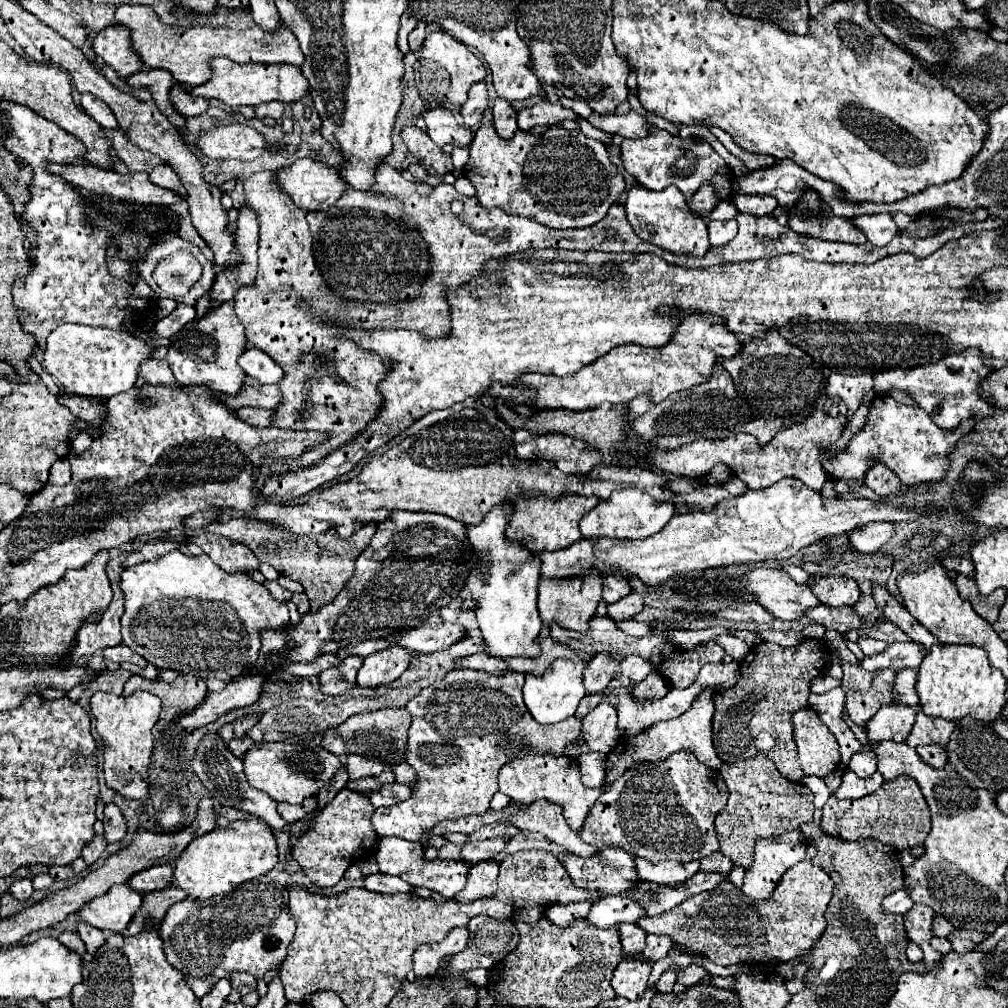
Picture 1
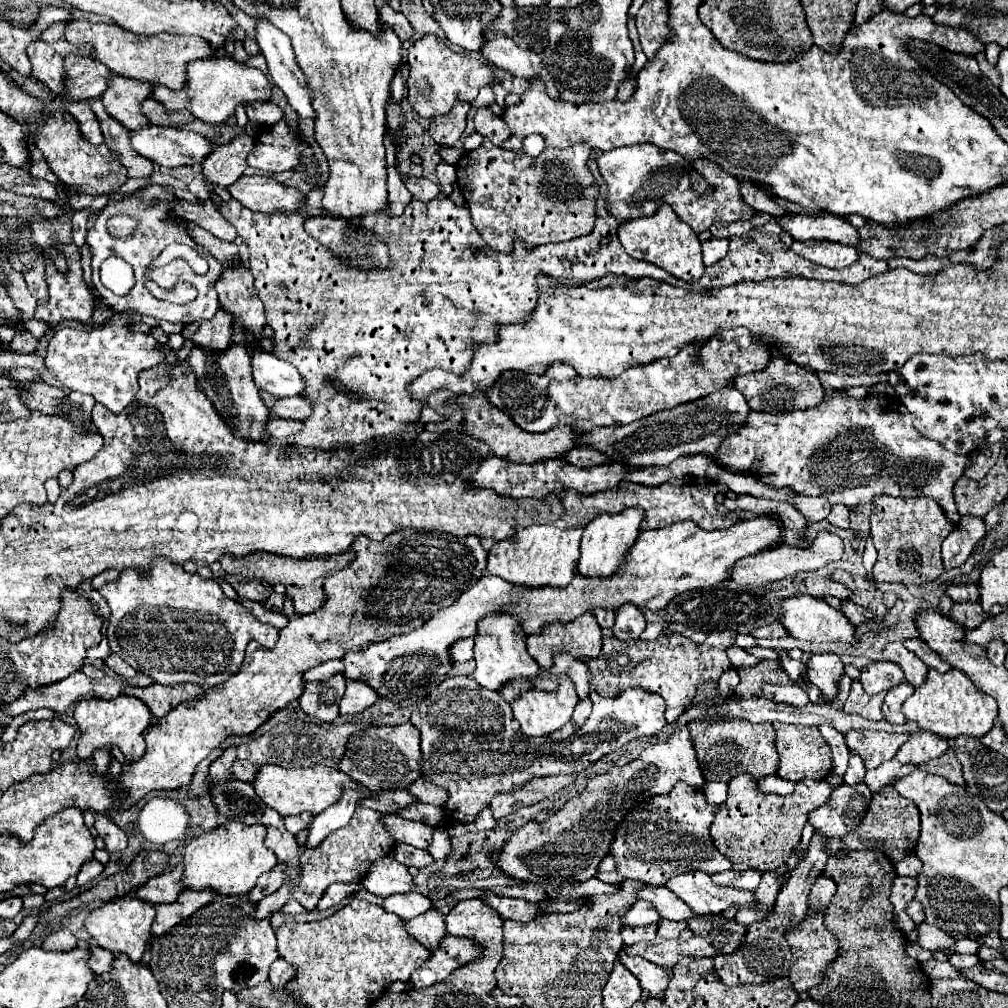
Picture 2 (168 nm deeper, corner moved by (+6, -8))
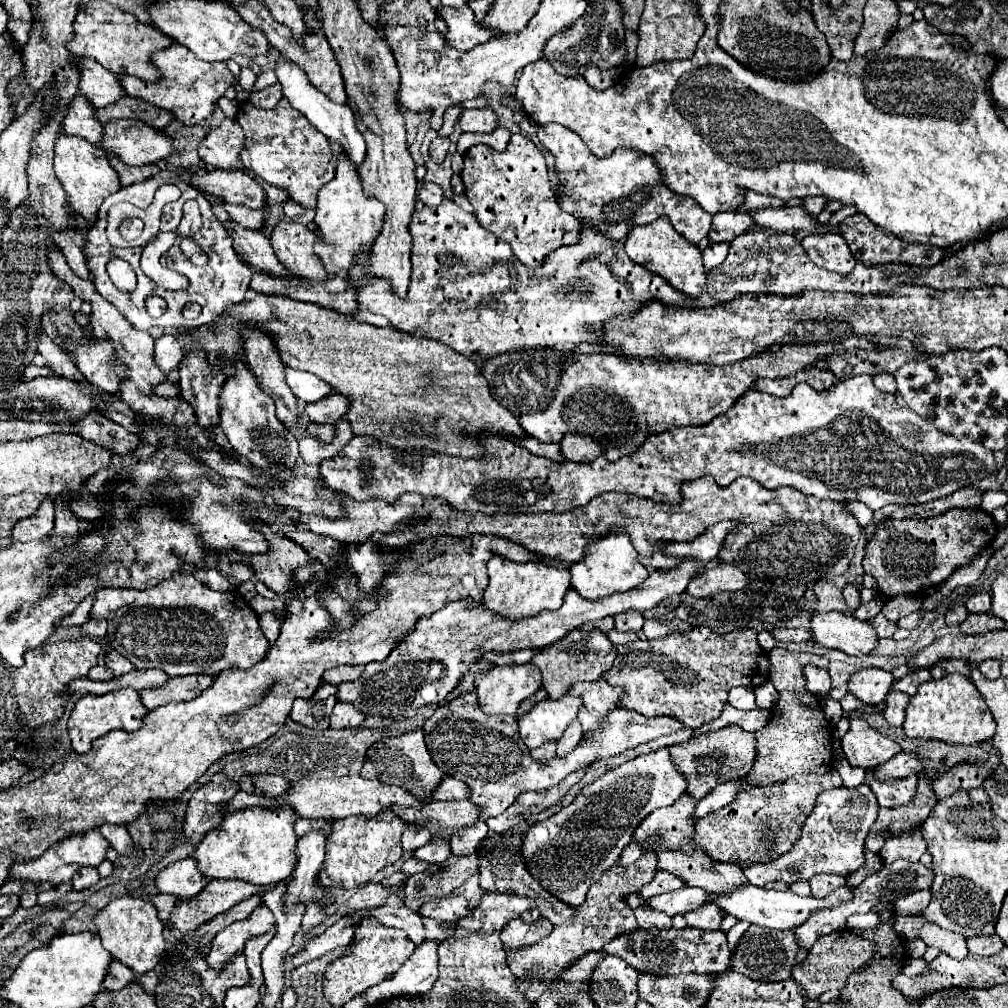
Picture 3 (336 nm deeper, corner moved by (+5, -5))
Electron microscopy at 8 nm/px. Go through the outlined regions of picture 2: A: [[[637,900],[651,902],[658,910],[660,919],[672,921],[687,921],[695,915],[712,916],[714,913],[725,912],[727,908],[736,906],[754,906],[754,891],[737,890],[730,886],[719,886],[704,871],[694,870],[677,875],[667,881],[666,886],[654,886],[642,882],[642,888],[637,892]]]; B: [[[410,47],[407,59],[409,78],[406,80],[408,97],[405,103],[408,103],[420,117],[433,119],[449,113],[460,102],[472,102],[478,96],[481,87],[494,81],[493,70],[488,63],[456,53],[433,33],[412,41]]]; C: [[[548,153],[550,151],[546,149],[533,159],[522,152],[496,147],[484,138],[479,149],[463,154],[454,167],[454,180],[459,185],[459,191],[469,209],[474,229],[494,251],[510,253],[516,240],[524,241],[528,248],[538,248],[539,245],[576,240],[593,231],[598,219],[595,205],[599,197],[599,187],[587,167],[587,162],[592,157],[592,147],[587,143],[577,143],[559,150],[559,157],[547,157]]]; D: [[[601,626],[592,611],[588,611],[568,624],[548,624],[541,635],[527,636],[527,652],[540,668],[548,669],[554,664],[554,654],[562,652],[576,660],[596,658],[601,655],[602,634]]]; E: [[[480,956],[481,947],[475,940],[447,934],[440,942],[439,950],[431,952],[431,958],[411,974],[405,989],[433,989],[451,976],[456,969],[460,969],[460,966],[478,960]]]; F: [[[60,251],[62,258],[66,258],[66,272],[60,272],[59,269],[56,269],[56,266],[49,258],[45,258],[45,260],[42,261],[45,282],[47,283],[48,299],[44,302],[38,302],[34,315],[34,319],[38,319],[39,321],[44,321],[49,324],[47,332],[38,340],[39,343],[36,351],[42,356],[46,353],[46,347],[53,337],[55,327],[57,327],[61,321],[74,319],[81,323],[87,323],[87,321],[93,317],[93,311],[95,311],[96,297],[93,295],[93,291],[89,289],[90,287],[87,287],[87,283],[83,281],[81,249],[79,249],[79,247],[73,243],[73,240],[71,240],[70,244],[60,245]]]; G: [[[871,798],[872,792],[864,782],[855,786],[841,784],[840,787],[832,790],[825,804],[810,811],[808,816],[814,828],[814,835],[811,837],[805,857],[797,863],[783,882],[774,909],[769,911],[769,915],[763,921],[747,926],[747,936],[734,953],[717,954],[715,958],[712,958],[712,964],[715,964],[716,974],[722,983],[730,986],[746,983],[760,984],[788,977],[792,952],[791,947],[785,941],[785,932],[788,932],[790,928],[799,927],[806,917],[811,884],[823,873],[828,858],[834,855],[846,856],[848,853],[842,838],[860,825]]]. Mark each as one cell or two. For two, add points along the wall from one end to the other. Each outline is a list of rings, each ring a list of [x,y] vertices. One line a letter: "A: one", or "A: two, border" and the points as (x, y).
A: two, border (666, 885), (681, 899), (695, 914)
B: one
C: one
D: one
E: one
F: one
G: two, border (814, 832), (818, 831), (824, 837), (823, 848), (830, 855)

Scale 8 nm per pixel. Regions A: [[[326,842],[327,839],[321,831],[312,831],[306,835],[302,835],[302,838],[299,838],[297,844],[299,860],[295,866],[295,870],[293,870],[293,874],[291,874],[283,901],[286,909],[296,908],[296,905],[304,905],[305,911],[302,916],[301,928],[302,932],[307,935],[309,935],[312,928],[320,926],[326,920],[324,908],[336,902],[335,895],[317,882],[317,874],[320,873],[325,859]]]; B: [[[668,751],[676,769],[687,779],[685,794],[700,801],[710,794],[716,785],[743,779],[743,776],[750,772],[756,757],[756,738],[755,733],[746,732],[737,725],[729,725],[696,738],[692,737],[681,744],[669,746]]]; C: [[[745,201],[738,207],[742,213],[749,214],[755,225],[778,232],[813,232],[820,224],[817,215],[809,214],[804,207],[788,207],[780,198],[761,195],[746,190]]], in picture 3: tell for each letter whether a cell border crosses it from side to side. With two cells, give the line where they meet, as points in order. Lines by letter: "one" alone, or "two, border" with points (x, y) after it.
A: one
B: one
C: two, border (785, 205), (752, 208), (746, 212)

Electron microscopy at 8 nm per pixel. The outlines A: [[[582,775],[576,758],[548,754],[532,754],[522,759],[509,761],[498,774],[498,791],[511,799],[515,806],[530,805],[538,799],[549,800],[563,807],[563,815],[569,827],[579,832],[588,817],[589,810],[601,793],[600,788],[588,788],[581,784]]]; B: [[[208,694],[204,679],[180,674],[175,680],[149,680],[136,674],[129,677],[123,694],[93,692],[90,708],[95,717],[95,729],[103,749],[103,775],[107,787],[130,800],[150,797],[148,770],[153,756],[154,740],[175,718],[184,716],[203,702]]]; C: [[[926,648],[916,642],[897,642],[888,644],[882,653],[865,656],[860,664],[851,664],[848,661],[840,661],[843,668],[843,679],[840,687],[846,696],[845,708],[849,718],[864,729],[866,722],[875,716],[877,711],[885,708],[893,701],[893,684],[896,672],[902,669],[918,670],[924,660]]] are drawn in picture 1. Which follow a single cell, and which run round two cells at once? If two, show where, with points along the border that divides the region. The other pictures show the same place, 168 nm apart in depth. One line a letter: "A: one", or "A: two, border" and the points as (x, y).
A: one
B: two, border (121, 694), (146, 690), (158, 698), (161, 705), (152, 730), (155, 737)
C: two, border (859, 664), (871, 672), (882, 669), (892, 669), (895, 672)

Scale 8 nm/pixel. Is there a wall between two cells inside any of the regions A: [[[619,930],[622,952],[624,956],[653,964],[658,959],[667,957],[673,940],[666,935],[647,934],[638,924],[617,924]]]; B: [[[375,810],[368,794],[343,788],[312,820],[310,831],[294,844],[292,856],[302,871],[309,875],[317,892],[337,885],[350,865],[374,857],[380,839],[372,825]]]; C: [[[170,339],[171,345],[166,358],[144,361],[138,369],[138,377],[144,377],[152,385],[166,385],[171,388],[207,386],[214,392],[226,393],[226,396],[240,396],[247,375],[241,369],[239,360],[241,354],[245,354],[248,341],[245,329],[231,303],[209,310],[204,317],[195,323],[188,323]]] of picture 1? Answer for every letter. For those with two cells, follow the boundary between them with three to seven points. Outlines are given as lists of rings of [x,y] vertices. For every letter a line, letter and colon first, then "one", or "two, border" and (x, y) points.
A: two, border (647, 934), (645, 936), (645, 946), (641, 953), (654, 960)
B: one
C: two, border (166, 357), (172, 375), (182, 386)

